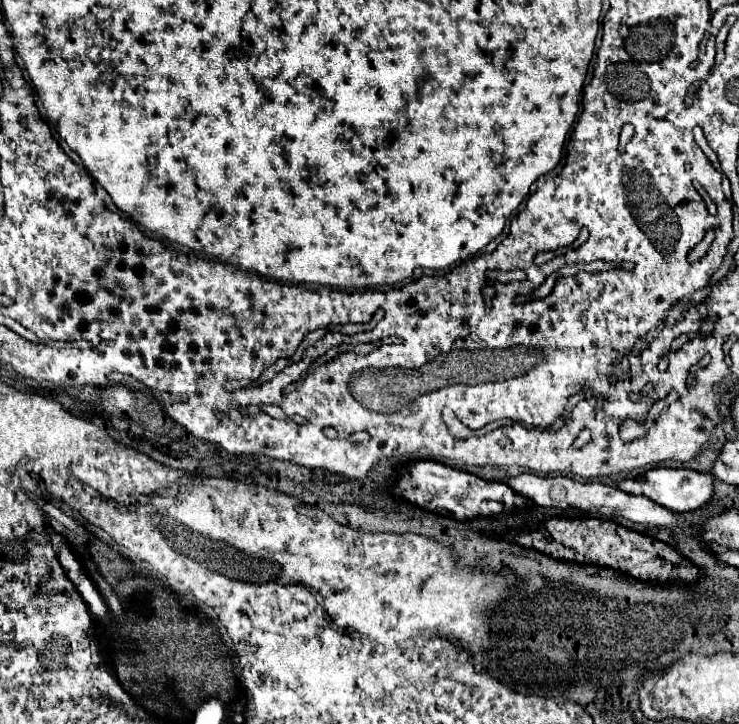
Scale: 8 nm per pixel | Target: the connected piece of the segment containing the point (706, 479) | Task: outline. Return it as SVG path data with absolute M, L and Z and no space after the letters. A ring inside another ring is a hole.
M657 467L647 471L643 477L639 479L629 479L629 481L621 481L619 489L623 489L625 493L631 495L645 495L649 499L653 499L655 503L675 511L675 513L687 513L687 511L695 511L699 507L703 507L707 501L711 501L713 495L713 475L711 473L699 473L699 471L691 471L691 469L667 469L667 467Z

